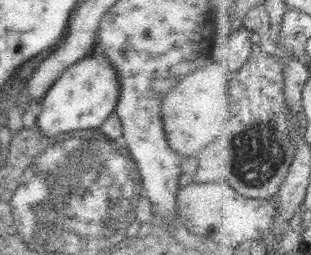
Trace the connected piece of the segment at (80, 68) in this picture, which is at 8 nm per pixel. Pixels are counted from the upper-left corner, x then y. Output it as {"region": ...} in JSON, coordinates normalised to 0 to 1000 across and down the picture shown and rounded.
{"region":[[[293,208],[225,255],[154,349],[132,400],[129,447],[116,486],[135,529],[177,549],[196,518],[315,502],[373,435],[386,376],[386,310],[379,271],[350,235]]]}

